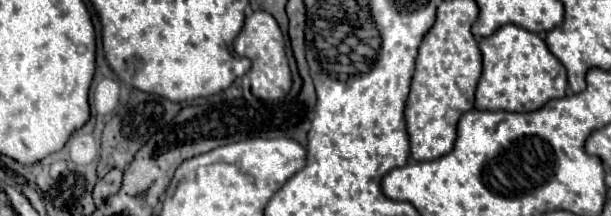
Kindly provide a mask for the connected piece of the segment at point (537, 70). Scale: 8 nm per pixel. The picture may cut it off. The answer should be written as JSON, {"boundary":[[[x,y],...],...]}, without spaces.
{"boundary":[[[504,25],[492,37],[480,39],[484,57],[482,77],[476,89],[476,109],[486,111],[538,111],[550,99],[566,95],[568,79],[564,65],[552,55],[544,39],[518,25]]]}

